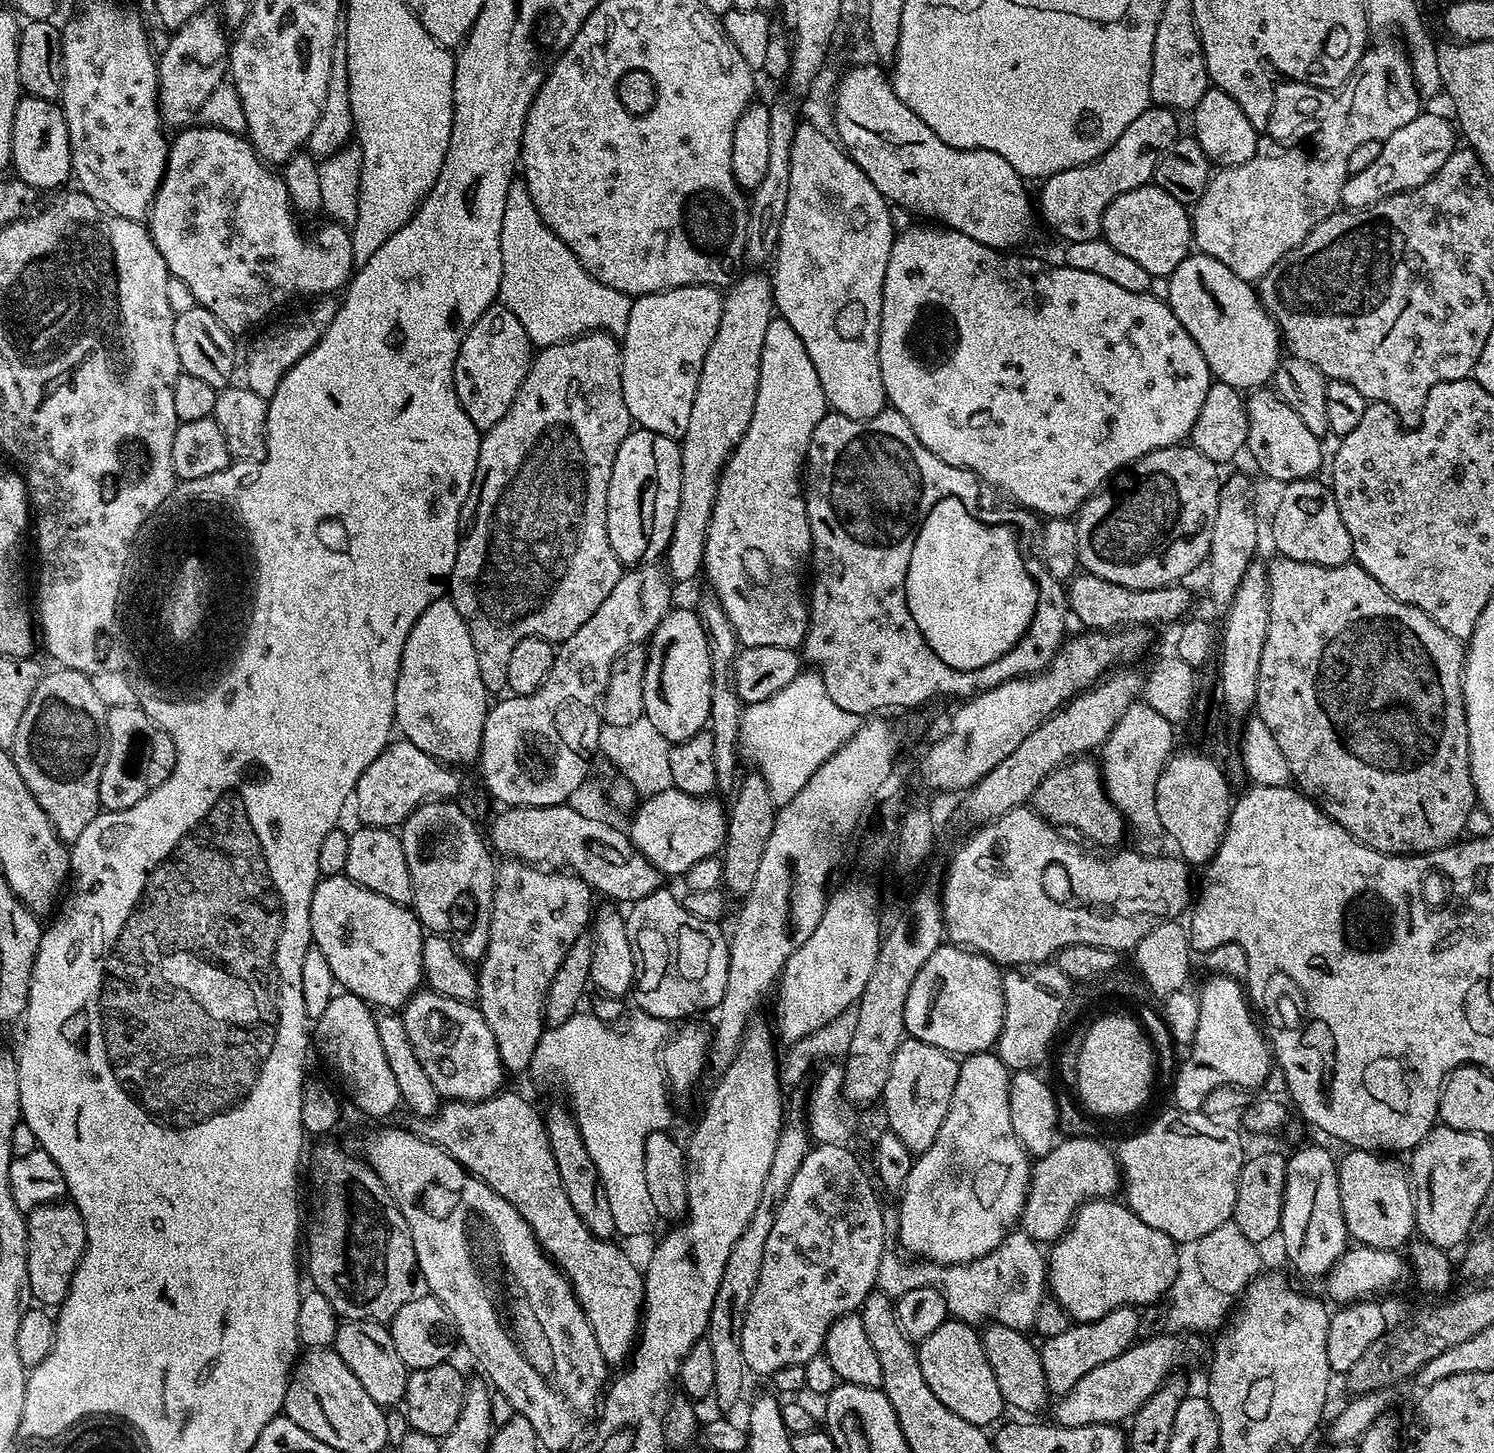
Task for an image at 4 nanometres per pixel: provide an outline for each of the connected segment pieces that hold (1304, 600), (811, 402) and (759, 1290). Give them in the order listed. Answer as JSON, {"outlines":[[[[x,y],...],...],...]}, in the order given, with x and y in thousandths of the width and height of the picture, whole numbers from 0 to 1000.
{"outlines":[[[[858,382],[853,383],[849,392],[849,436],[847,445],[845,445],[845,456],[842,458],[842,475],[840,492],[853,505],[867,542],[877,551],[881,551],[884,559],[896,566],[909,579],[930,589],[941,589],[959,586],[975,580],[981,575],[980,569],[985,562],[985,555],[989,551],[983,524],[983,503],[980,491],[980,452],[981,444],[973,436],[968,436],[952,420],[933,412],[912,389],[903,387],[898,390],[882,390],[869,387]]],[[[523,217],[517,218],[513,226],[513,232],[511,236],[510,246],[509,247],[509,259],[507,260],[507,274],[505,277],[505,288],[502,288],[502,293],[499,293],[499,299],[494,304],[494,307],[487,315],[482,325],[482,331],[479,335],[478,351],[475,354],[475,362],[473,365],[473,376],[471,376],[471,396],[474,396],[474,402],[476,409],[483,417],[486,425],[489,425],[489,431],[493,434],[493,441],[497,445],[519,445],[535,447],[538,442],[538,437],[541,433],[541,414],[539,412],[539,399],[535,397],[535,385],[540,386],[544,379],[542,370],[542,359],[539,357],[539,345],[537,335],[537,323],[541,316],[542,301],[550,290],[550,288],[555,283],[556,279],[553,271],[550,268],[550,263],[548,263],[548,255],[545,255],[545,249],[539,242],[537,234],[532,229],[531,226]]],[[[547,787],[541,789],[539,797],[537,797],[537,802],[534,802],[534,808],[531,808],[531,813],[529,813],[529,819],[526,819],[526,825],[523,830],[521,830],[521,836],[518,838],[518,844],[515,844],[515,852],[513,852],[513,863],[510,863],[510,877],[507,877],[507,885],[505,885],[505,891],[502,893],[502,899],[499,902],[499,907],[497,910],[497,935],[499,935],[501,945],[506,944],[511,948],[515,948],[523,940],[539,939],[542,935],[550,933],[552,922],[556,913],[561,907],[570,906],[577,898],[581,891],[586,886],[588,871],[593,861],[592,857],[592,834],[589,832],[589,826],[576,802],[576,798],[570,793],[570,789],[564,787]]]]}

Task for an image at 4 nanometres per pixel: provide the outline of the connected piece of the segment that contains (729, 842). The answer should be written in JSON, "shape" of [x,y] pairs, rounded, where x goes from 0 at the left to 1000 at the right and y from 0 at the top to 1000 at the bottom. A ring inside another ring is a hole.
{"shape":[[[503,530],[501,532],[501,534],[495,535],[494,542],[489,549],[491,549],[490,556],[489,553],[487,557],[487,573],[485,575],[483,584],[484,610],[488,615],[490,613],[493,618],[500,617],[501,613],[505,610],[505,604],[507,604],[507,595],[510,593],[510,587],[513,586],[513,579],[515,577],[515,571],[518,571],[521,558],[518,549],[515,549],[515,542],[513,541],[508,531]]]}

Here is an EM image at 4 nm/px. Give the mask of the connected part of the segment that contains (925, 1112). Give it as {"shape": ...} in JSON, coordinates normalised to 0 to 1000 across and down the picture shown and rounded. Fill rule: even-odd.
{"shape":[[[606,714],[601,720],[596,734],[596,742],[593,742],[590,760],[594,776],[611,794],[618,793],[625,786],[636,764],[642,736],[643,730],[628,720],[610,714]]]}

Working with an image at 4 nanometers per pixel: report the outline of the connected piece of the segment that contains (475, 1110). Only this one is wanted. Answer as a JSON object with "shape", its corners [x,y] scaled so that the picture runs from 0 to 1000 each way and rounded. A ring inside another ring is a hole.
{"shape":[[[335,751],[327,757],[321,757],[317,760],[311,757],[298,759],[291,768],[283,772],[282,781],[288,787],[298,790],[313,807],[325,813],[328,819],[339,825],[339,827],[341,827],[341,830],[344,830],[344,833],[352,838],[355,847],[359,850],[359,854],[383,883],[384,891],[388,894],[388,898],[391,900],[392,907],[398,915],[398,921],[400,921],[400,929],[403,929],[403,935],[408,940],[417,939],[424,930],[430,911],[431,879],[429,873],[426,873],[425,869],[412,855],[396,851],[395,847],[392,847],[390,838],[384,836],[384,830],[382,830],[382,825],[379,825],[379,819],[376,819],[376,811],[373,811],[373,802],[368,791],[368,783],[365,780],[362,763],[350,757],[347,752],[340,751]]]}

